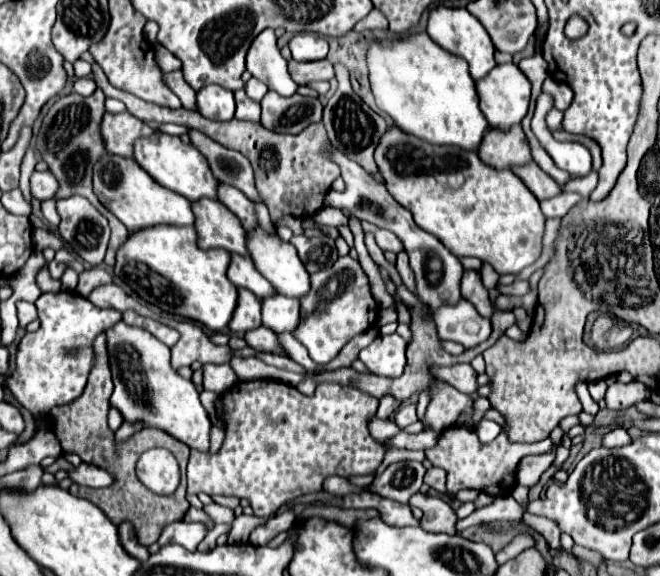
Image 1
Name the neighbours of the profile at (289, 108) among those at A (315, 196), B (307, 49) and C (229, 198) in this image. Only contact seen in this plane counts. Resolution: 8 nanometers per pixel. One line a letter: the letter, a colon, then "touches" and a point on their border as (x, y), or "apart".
A: touches (287, 133)
B: apart
C: apart

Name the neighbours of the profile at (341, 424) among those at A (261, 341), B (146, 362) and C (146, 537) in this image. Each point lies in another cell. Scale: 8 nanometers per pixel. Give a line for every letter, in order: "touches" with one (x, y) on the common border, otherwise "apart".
A: apart
B: touches (199, 450)
C: touches (186, 471)

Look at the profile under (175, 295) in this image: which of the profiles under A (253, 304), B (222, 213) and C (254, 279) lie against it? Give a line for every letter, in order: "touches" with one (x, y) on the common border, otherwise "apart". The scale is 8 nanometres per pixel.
A: touches (234, 307)
B: touches (207, 248)
C: touches (226, 273)

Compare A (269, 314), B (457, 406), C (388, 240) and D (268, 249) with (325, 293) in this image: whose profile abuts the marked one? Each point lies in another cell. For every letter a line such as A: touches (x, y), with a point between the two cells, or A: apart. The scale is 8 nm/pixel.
A: touches (299, 316)
B: apart
C: apart
D: touches (309, 287)

